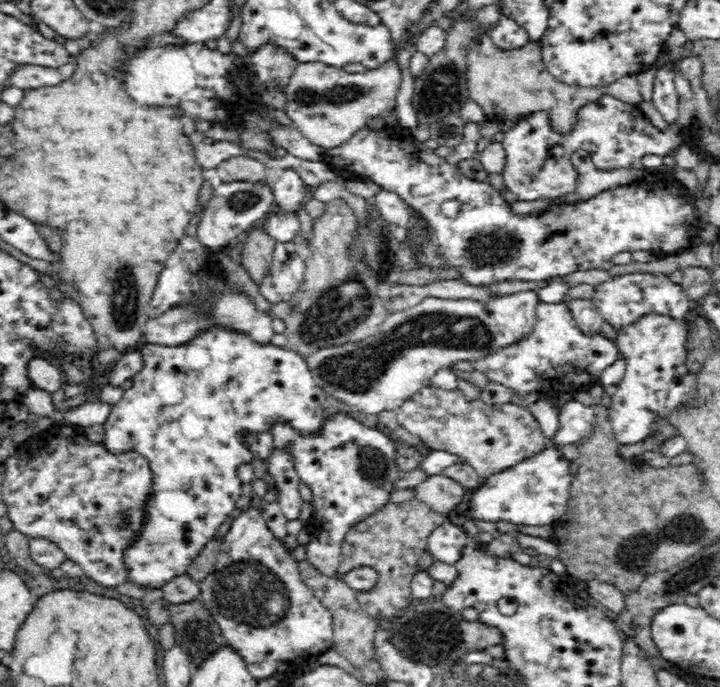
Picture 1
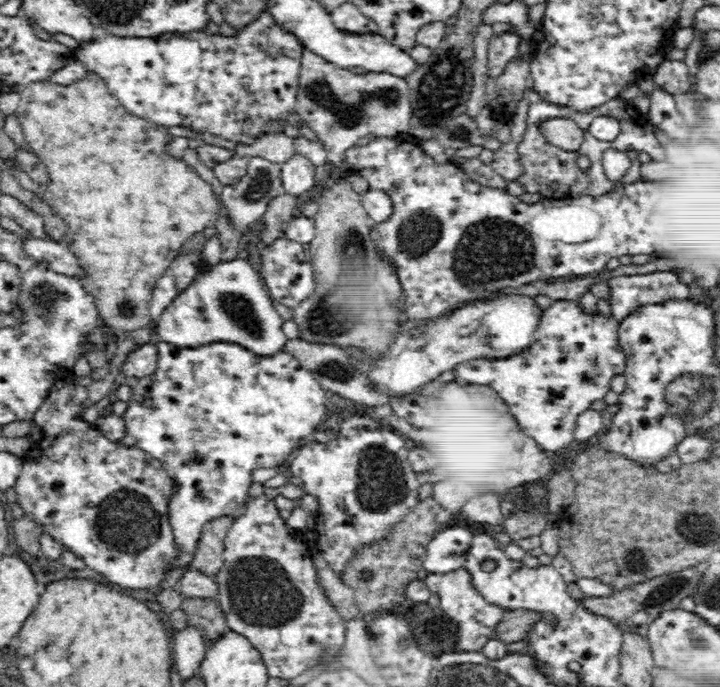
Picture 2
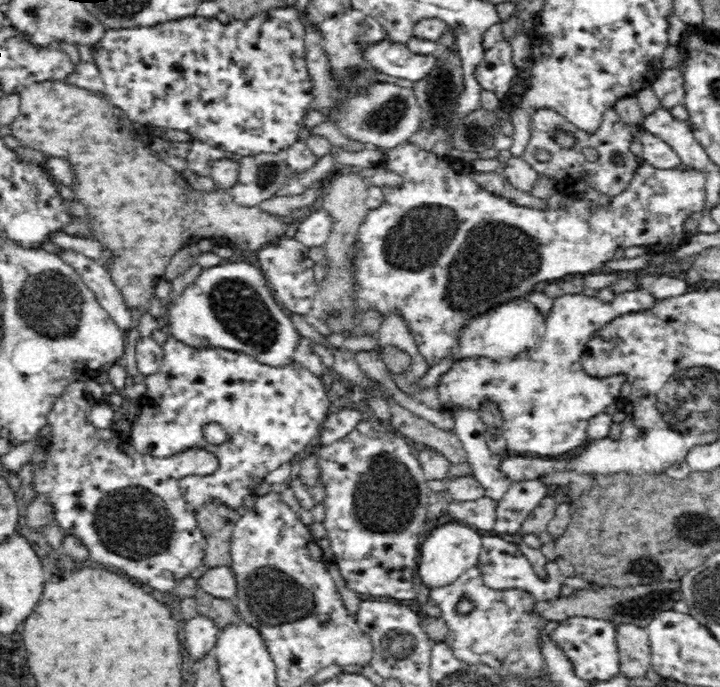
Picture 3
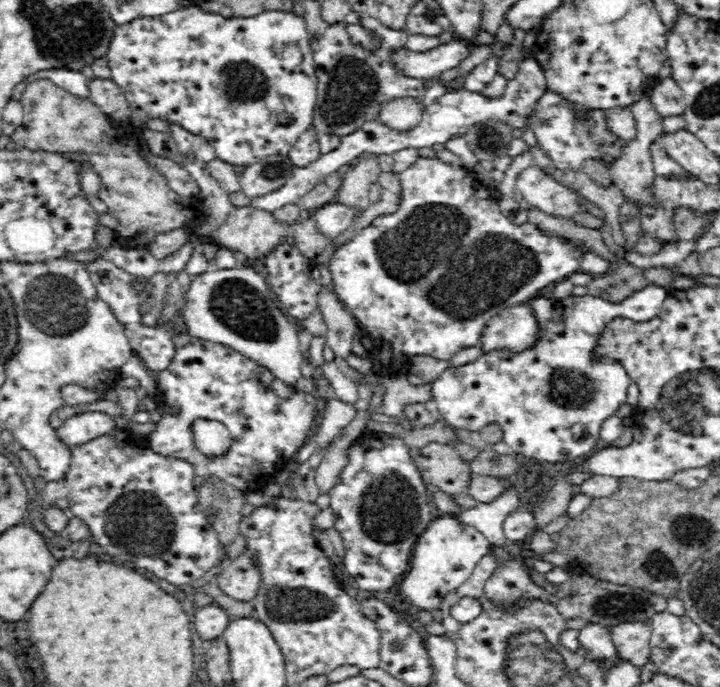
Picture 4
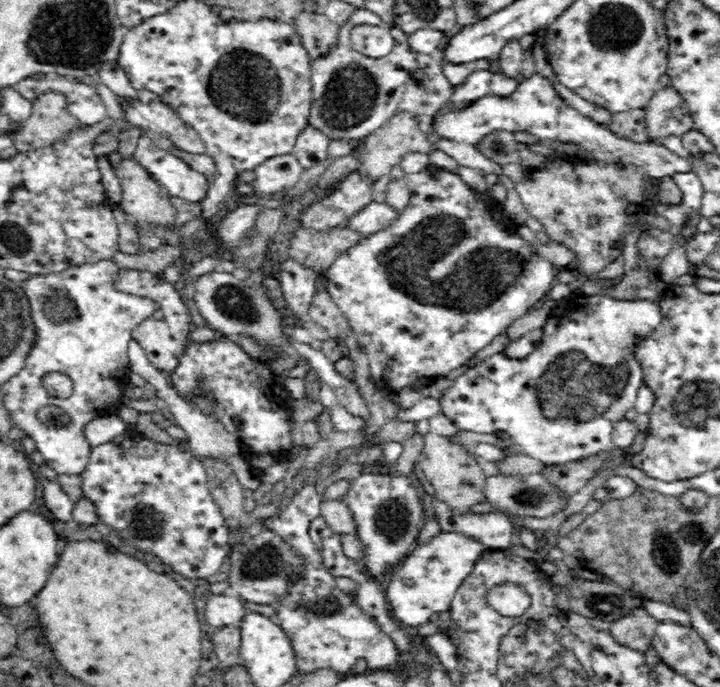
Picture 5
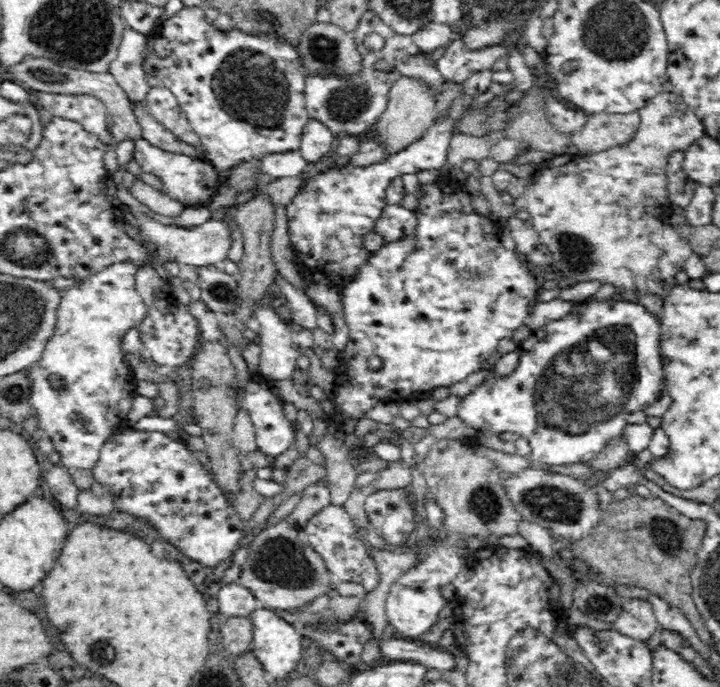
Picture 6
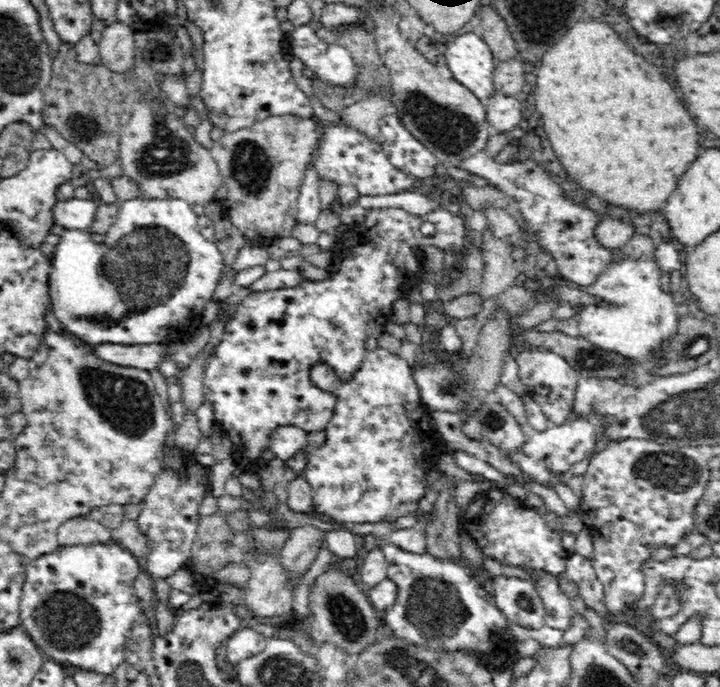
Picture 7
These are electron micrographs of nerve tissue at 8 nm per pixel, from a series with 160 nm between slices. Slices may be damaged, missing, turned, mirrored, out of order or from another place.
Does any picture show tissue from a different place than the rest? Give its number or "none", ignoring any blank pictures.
none

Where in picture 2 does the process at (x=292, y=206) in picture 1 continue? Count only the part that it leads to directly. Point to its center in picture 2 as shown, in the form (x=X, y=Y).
(x=299, y=174)

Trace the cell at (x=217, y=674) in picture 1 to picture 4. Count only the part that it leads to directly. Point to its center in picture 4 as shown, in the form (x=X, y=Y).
(x=259, y=669)

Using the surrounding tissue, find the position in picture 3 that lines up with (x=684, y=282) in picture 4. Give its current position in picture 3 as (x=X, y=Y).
(x=684, y=282)

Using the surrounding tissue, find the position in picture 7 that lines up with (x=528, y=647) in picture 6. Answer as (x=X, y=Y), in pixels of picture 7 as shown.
(x=229, y=22)

